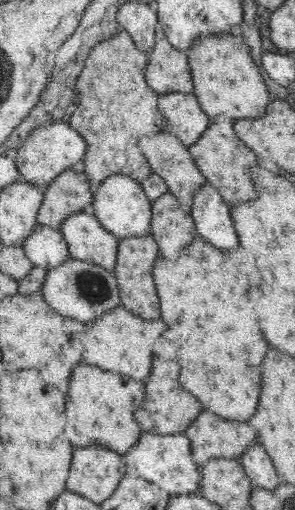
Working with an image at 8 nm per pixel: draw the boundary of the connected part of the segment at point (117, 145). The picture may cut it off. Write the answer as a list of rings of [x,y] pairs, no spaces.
[[[123,30],[90,49],[76,83],[86,105],[80,111],[80,119],[69,120],[69,125],[84,138],[85,155],[79,168],[88,176],[93,194],[111,175],[122,174],[141,182],[153,173],[140,149],[140,139],[160,133],[164,117],[160,119],[160,113],[156,113],[156,93],[145,79],[148,61],[148,53],[138,49],[132,36]]]

